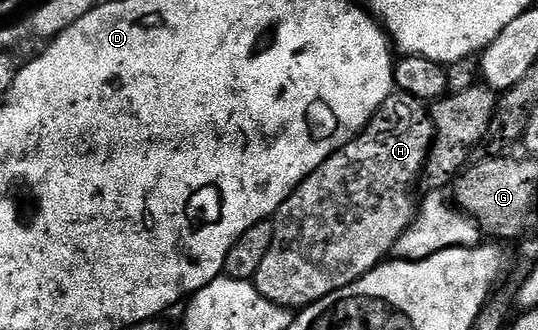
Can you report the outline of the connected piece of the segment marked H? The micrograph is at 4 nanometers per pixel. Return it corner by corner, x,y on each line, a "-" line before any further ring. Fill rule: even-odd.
397,91
391,93
390,98
374,112
374,118
363,127
361,133
352,138
344,147
337,149
324,163
320,163
320,167
316,167
316,171
312,171
312,175
308,175
303,179
292,191
290,198
274,213
272,218
274,222
272,247
268,247
268,256
264,259
264,263
260,263
260,268
257,269
254,276
253,282
256,291
260,291
260,295
264,295
264,299
268,299
280,307
291,311
301,311
307,305
316,303
352,283
356,283
361,277
373,271
377,265
383,264
393,254
400,235
404,235
404,231
408,231
408,227
414,222
416,216
414,185
416,189
422,176
422,169
426,165
426,160
430,154
430,149
434,145
435,136
434,122
431,121
427,106
423,102
416,100
415,97
407,93

